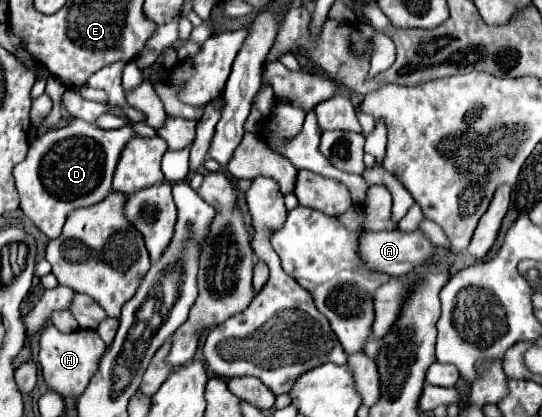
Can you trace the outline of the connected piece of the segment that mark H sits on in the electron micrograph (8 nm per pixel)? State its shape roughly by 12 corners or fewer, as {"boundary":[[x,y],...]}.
{"boundary":[[91,329],[39,337],[43,377],[63,397],[87,387],[105,343]]}

